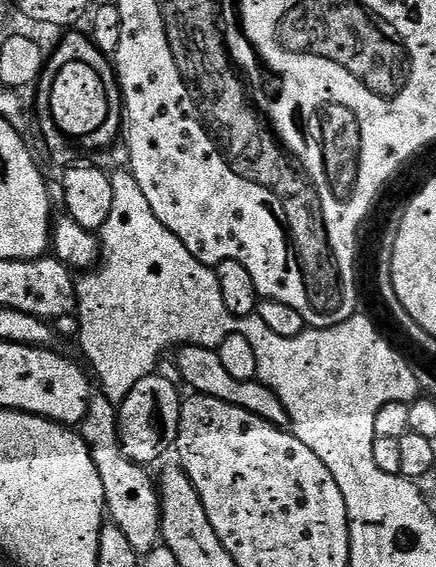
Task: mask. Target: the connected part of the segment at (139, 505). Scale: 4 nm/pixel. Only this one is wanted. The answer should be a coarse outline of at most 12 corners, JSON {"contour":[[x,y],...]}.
{"contour":[[93,395],[78,431],[106,512],[144,550],[161,543],[157,485],[120,448],[118,408]]}

